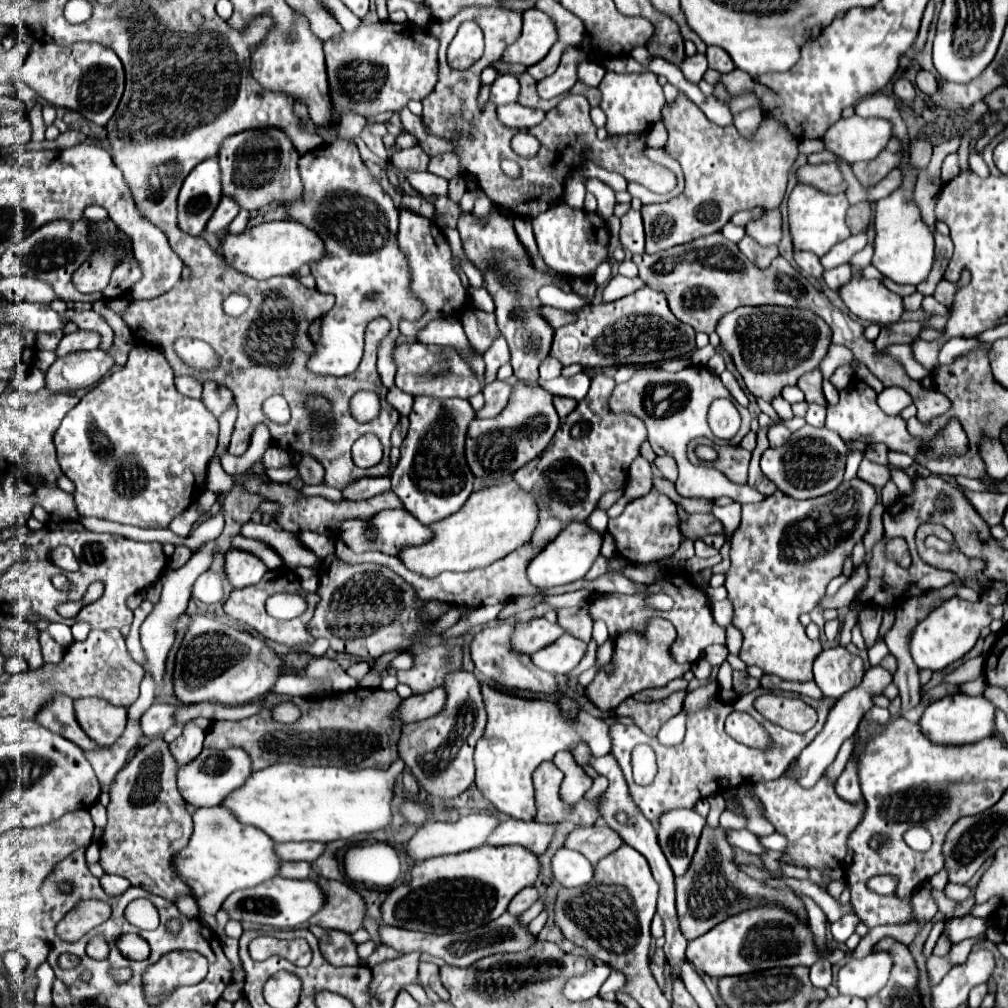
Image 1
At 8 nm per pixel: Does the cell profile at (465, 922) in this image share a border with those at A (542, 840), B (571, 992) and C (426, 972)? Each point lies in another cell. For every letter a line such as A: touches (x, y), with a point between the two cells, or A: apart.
A: touches (514, 844)
B: apart
C: apart

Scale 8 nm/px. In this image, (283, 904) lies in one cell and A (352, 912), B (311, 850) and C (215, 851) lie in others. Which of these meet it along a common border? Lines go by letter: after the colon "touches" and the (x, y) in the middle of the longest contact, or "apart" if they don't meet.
A: touches (324, 900)
B: apart
C: touches (248, 888)

